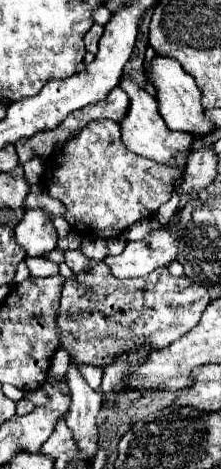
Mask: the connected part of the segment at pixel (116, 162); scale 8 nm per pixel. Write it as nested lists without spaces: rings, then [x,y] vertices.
[[[110,119],[88,123],[78,135],[66,141],[56,155],[44,161],[46,191],[66,207],[74,229],[90,237],[118,237],[132,223],[150,217],[172,195],[174,181],[182,175],[184,155],[176,157],[180,167],[164,167],[156,161],[128,151],[120,139],[120,125]]]

